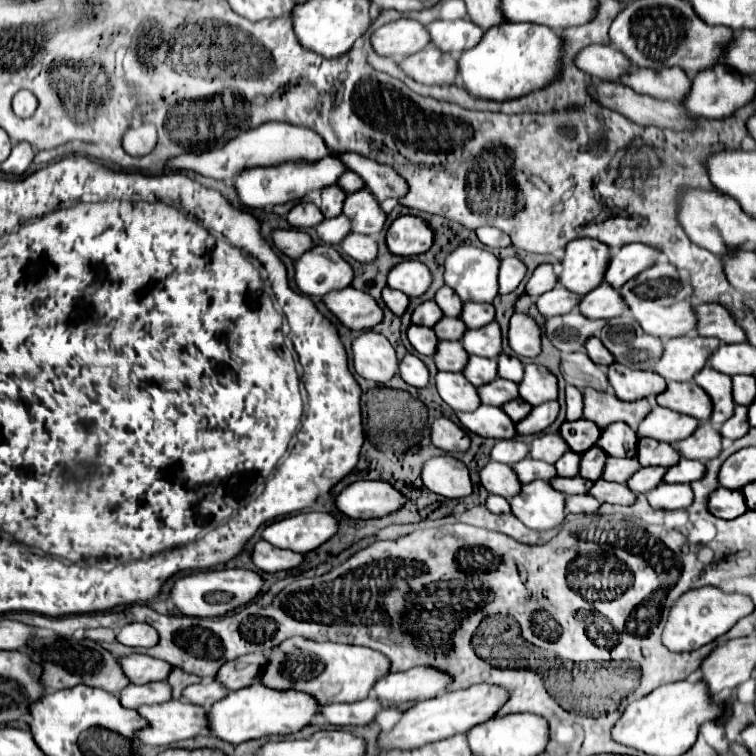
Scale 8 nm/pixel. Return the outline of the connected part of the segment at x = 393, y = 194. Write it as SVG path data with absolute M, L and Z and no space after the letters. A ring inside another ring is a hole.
M346 152L346 154L340 154L340 160L352 170L356 172L360 178L364 178L368 190L380 200L388 200L388 198L394 198L394 200L400 200L408 194L408 184L406 180L402 180L402 176L386 166L386 164L380 164L376 160L370 160L366 156L360 156L360 154L354 154L354 152Z

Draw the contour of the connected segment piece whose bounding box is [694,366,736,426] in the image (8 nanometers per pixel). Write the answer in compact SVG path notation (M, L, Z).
M704 366L694 376L694 382L702 386L712 398L714 412L710 422L714 426L722 426L734 414L734 406L736 406L732 400L732 378L722 372L716 372L712 366Z

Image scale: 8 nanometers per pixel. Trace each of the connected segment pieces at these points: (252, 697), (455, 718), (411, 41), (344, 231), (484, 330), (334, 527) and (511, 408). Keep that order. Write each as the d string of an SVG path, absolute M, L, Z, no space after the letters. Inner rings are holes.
M256 682L248 688L228 692L226 698L218 700L212 706L212 710L208 712L208 720L214 736L230 744L240 744L262 736L288 736L300 732L312 722L318 712L320 704L318 700L314 700L312 694L296 690L270 690L262 682Z
M474 684L466 690L456 690L456 692L444 692L436 698L430 698L426 702L418 702L410 710L404 712L404 718L388 732L380 736L380 748L418 748L428 742L444 740L454 734L464 734L472 726L482 724L490 718L496 716L496 712L508 702L510 694L502 686L494 684Z
M400 18L396 22L384 24L380 30L372 34L372 46L380 56L388 56L396 62L402 58L408 58L422 48L430 44L430 34L428 30L410 18Z
M344 214L336 218L326 218L322 224L316 226L318 238L330 246L338 246L342 238L346 238L350 232L352 232L352 224L350 224L350 218Z
M492 322L488 326L482 326L476 330L466 330L466 334L462 336L460 342L464 344L468 354L496 360L502 352L502 330L500 330L498 322Z
M308 512L294 514L272 522L264 528L262 538L278 548L288 548L294 552L310 552L330 540L338 532L338 520L332 514Z
M516 398L516 400L510 400L508 404L504 404L502 410L504 410L514 422L520 422L520 420L524 420L524 418L530 414L532 406L530 406L528 402L524 402L522 398Z

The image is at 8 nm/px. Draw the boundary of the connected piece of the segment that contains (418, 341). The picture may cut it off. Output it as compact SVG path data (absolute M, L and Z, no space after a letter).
M410 326L408 328L408 338L412 346L426 356L434 356L438 348L438 338L432 328L422 328L422 326Z

